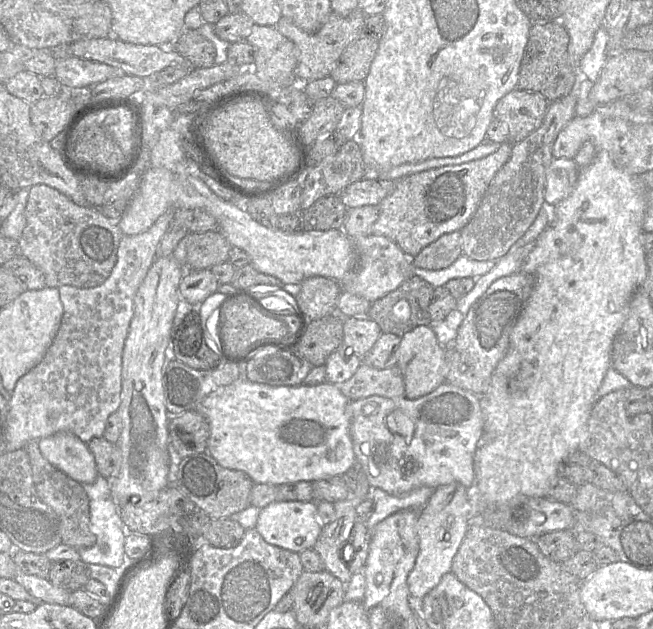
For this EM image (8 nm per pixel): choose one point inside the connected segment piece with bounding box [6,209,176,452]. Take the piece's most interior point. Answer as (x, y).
(74, 389)

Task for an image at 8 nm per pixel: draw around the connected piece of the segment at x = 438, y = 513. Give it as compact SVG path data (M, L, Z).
M460 483L440 486L419 511L417 534L419 552L407 578L410 596L422 599L436 587L442 577L451 572L452 563L470 526L468 490Z

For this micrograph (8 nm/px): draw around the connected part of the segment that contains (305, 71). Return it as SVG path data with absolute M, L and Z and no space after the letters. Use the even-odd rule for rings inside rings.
M359 8L346 16L332 12L324 25L315 33L307 33L297 27L290 19L281 17L276 24L278 31L291 40L298 51L295 76L300 83L329 76L346 47L364 35L366 15Z

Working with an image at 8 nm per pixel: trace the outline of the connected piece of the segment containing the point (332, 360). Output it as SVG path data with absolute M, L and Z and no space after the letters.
M341 345L325 362L326 381L339 386L349 380L362 364L362 357Z

